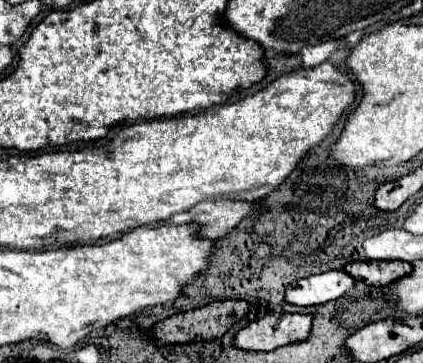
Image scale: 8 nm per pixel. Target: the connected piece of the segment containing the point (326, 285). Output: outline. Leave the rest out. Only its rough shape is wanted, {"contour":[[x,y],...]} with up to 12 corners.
{"contour":[[344,269],[310,275],[286,289],[294,305],[320,305],[356,285]]}

